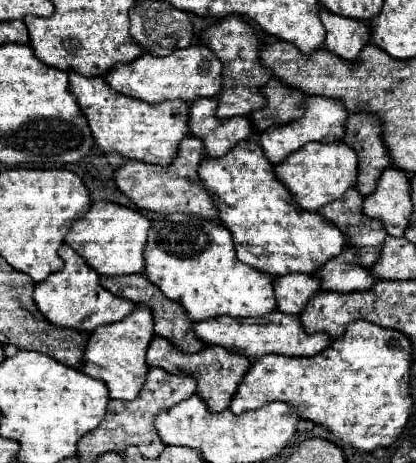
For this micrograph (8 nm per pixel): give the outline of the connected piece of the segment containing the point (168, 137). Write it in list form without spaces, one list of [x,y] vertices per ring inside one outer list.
[[[69,71],[69,91],[75,95],[77,105],[89,123],[95,145],[103,153],[119,153],[125,159],[145,161],[153,165],[169,165],[171,159],[177,155],[179,141],[189,135],[189,103],[183,103],[179,99],[145,103],[113,91],[103,81],[103,77],[83,77],[75,71]]]

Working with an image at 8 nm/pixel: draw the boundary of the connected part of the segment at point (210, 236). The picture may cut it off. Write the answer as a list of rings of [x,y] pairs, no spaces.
[[[171,213],[171,215],[147,215],[151,221],[151,229],[147,235],[147,245],[145,245],[145,271],[143,275],[157,285],[163,295],[183,307],[187,313],[189,321],[203,321],[219,315],[229,315],[229,317],[263,317],[271,311],[275,311],[275,295],[273,295],[273,277],[263,275],[257,269],[251,269],[249,265],[243,265],[233,249],[233,239],[231,233],[215,221],[207,221],[197,215],[181,215],[181,213]]]

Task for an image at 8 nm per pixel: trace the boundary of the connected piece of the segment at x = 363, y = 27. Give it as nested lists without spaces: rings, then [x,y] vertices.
[[[321,9],[321,21],[327,31],[325,47],[347,61],[359,59],[361,49],[371,43],[369,27],[363,21],[333,15],[327,9]]]

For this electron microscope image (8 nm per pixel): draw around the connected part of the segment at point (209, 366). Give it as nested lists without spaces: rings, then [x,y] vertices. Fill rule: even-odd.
[[[153,337],[151,345],[147,349],[147,365],[149,367],[161,367],[171,375],[187,375],[193,377],[197,381],[197,395],[203,397],[207,409],[211,409],[211,413],[217,411],[225,411],[229,407],[229,401],[233,397],[233,393],[239,387],[239,381],[243,379],[243,375],[247,373],[251,359],[231,353],[223,347],[205,347],[199,353],[181,353],[179,349],[175,349],[167,339],[163,337]]]

